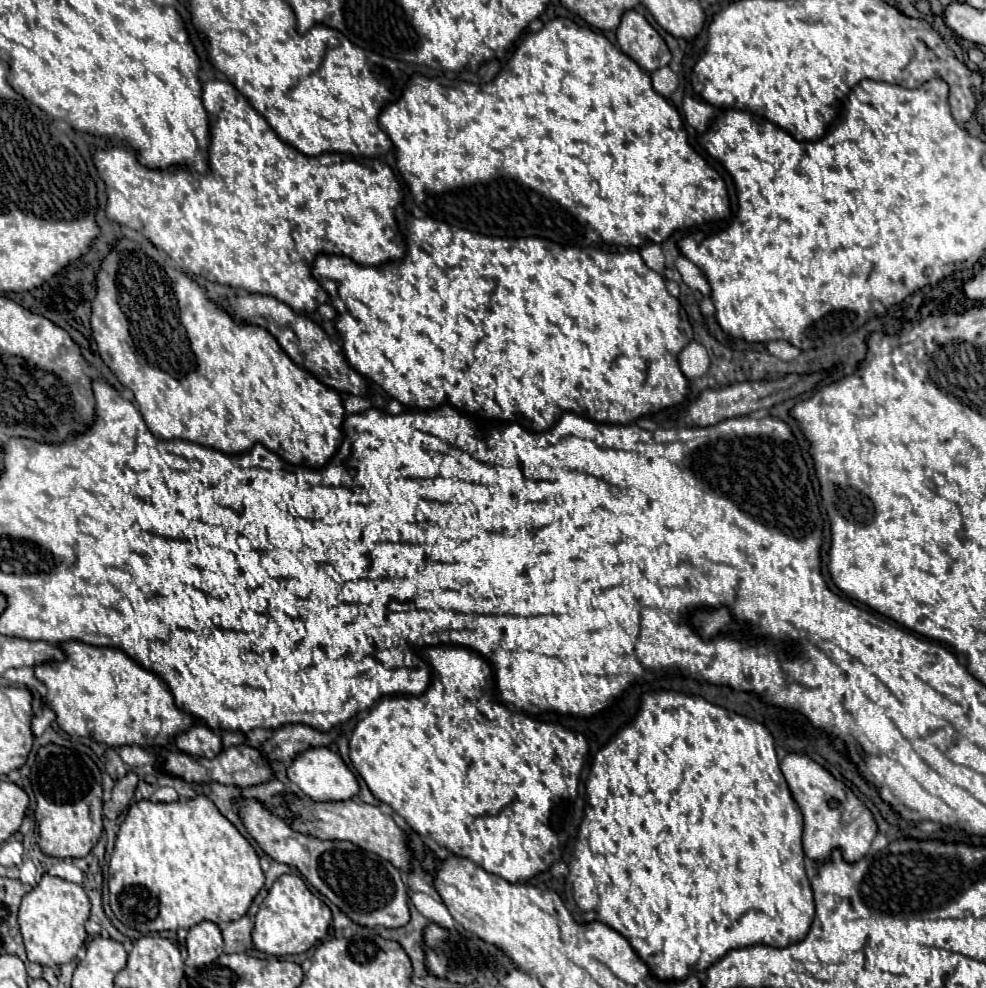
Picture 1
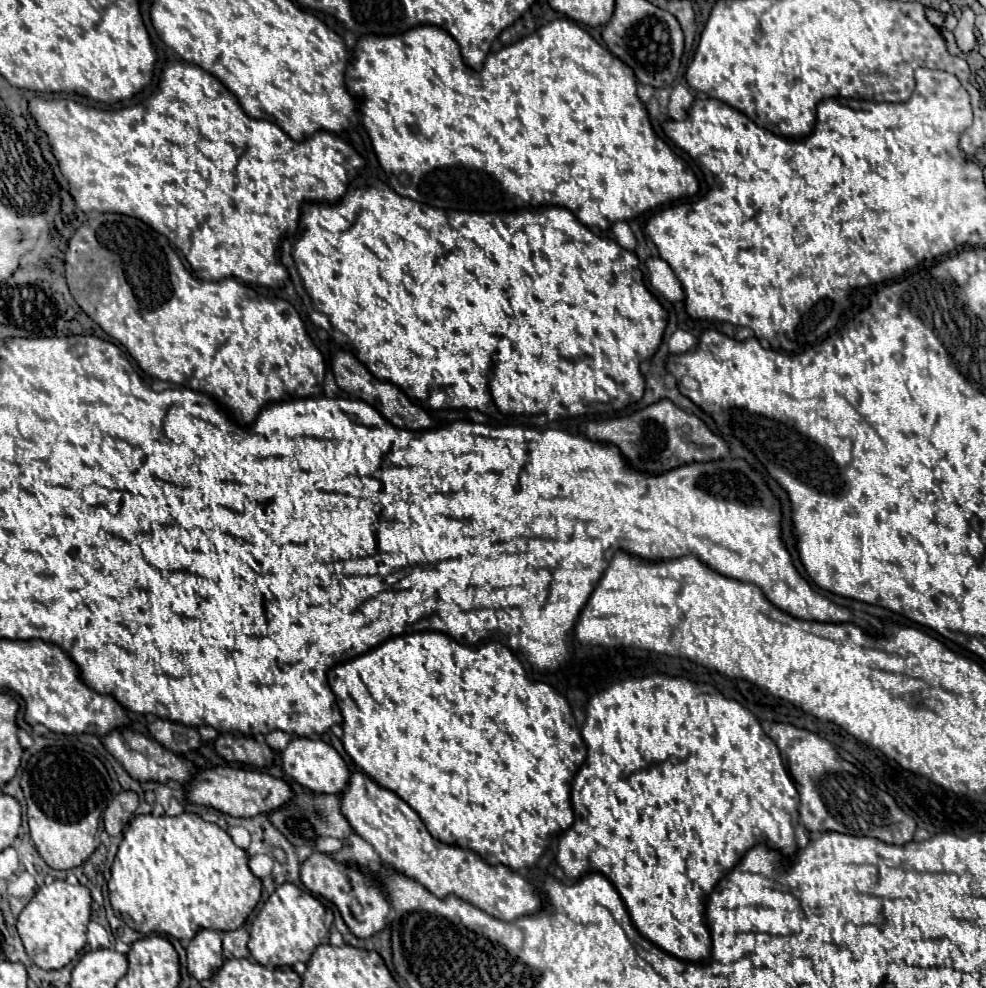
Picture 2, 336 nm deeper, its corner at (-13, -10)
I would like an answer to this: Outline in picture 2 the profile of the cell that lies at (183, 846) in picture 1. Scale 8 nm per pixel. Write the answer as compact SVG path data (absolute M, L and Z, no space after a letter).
M187 812L181 816L135 816L111 866L109 900L113 912L139 934L167 934L179 940L191 940L203 928L237 930L245 924L259 898L261 880L251 872L247 852L235 846L231 836L217 824L209 824Z

